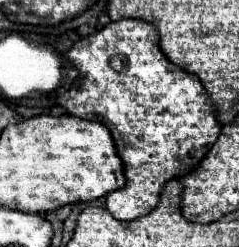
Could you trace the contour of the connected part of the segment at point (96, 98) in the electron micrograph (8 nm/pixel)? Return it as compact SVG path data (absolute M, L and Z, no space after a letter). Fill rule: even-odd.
M119 19L107 23L107 27L99 29L97 33L79 39L69 51L65 51L65 57L73 63L73 67L79 69L79 73L85 77L85 83L59 95L57 103L65 107L67 113L89 121L99 121L111 131L117 155L121 155L119 159L125 165L125 185L105 197L105 207L121 221L133 221L149 213L157 205L165 181L191 171L201 157L205 157L205 151L209 151L209 147L217 141L221 131L201 81L173 65L157 43L159 35L153 25L137 19Z

